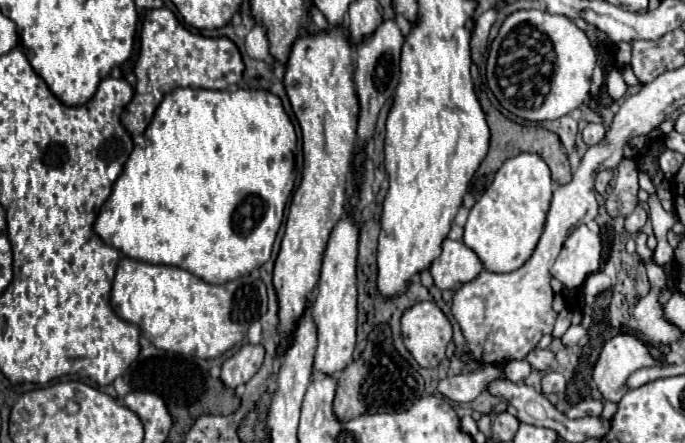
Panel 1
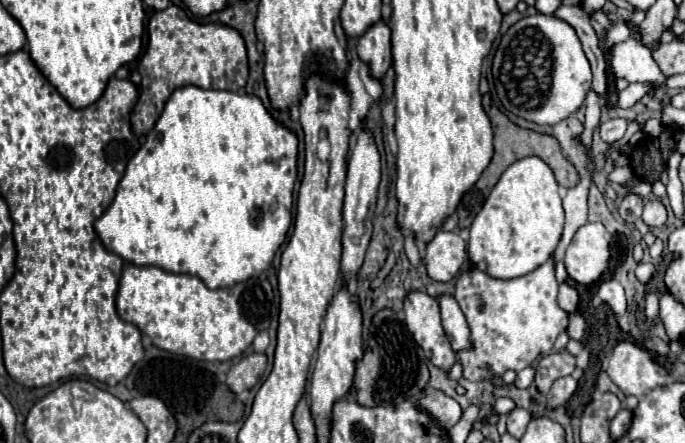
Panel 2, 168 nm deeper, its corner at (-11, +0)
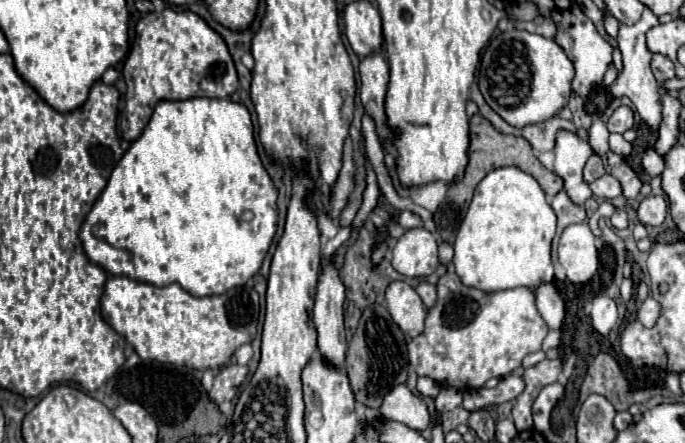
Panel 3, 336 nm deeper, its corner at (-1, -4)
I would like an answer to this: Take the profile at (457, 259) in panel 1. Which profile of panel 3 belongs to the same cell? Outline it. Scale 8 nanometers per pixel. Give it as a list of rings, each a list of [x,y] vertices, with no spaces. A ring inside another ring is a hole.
[[[426,228],[406,230],[392,248],[392,266],[410,278],[428,278],[438,262],[438,240]]]

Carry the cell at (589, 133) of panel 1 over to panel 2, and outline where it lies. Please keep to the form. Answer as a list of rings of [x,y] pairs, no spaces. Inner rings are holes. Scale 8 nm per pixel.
[[[614,118],[614,120],[608,120],[604,124],[600,124],[600,138],[606,140],[606,142],[614,142],[614,140],[620,140],[624,136],[628,128],[628,120],[626,118]]]

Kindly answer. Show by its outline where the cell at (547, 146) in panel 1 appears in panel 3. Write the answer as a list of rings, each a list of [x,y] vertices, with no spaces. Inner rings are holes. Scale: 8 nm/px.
[[[474,114],[474,116],[470,118],[470,152],[468,152],[468,156],[470,156],[470,162],[468,162],[468,168],[466,168],[466,174],[464,174],[462,182],[452,184],[452,186],[448,188],[448,194],[446,194],[444,202],[440,204],[438,212],[434,214],[434,220],[436,220],[436,226],[438,226],[438,236],[440,236],[442,240],[450,242],[450,244],[454,242],[454,238],[456,238],[456,234],[458,234],[458,226],[450,226],[450,206],[460,206],[460,204],[470,202],[472,196],[474,196],[474,188],[478,186],[478,182],[480,182],[492,168],[518,166],[518,168],[522,168],[524,172],[532,174],[548,196],[556,196],[556,194],[564,188],[564,180],[562,180],[556,172],[552,172],[552,170],[548,170],[548,168],[544,168],[544,166],[540,164],[540,160],[534,156],[532,146],[530,146],[528,140],[498,132],[498,130],[496,130],[484,116],[480,116],[480,114]]]

